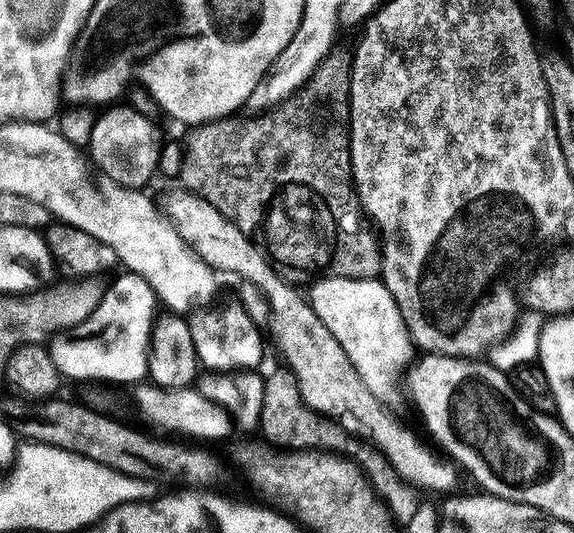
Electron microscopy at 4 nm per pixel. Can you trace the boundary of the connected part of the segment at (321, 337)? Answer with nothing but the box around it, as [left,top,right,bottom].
[163,186,457,494]

